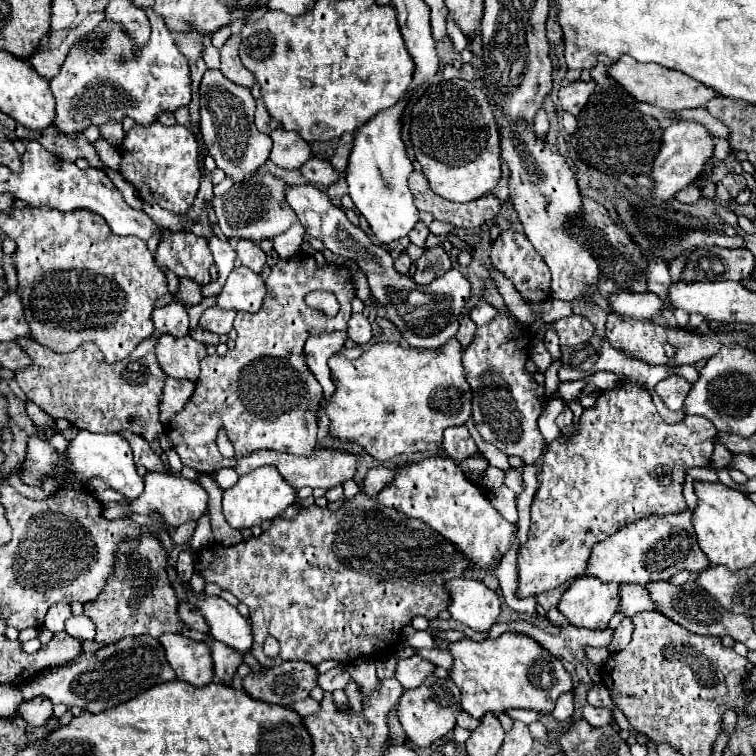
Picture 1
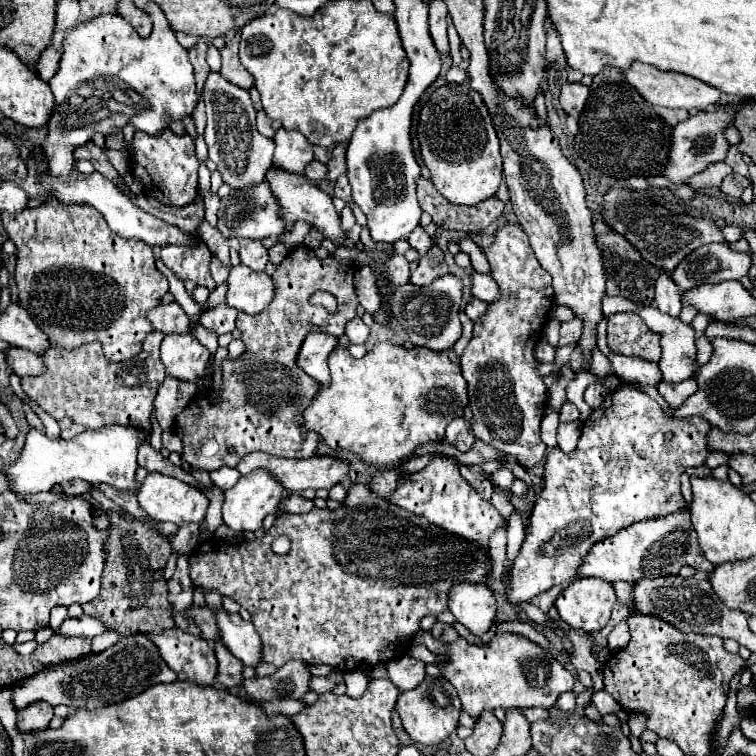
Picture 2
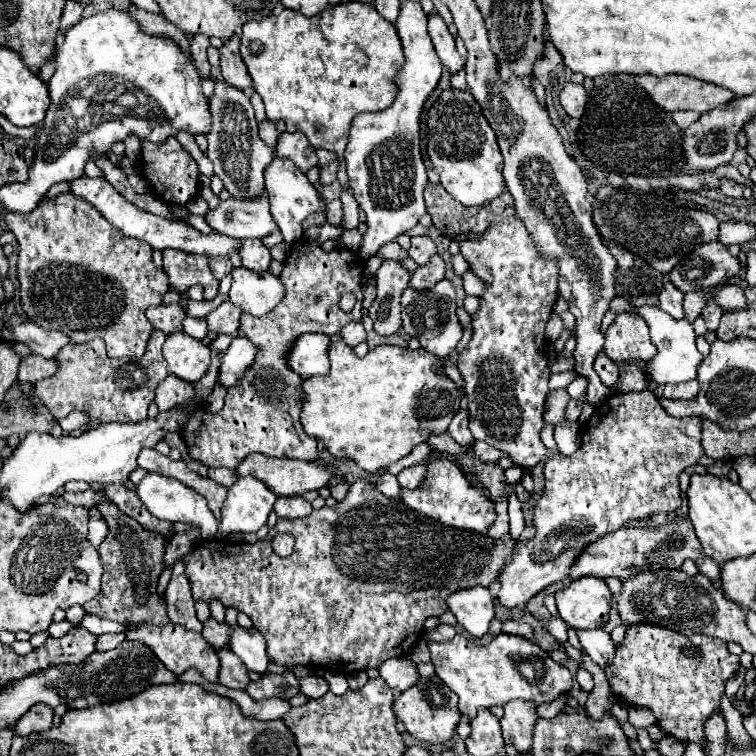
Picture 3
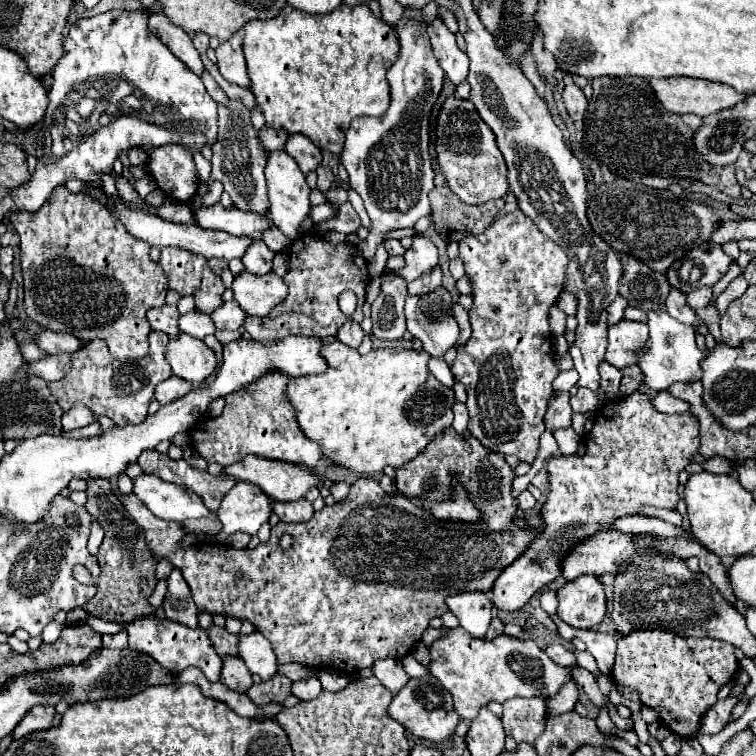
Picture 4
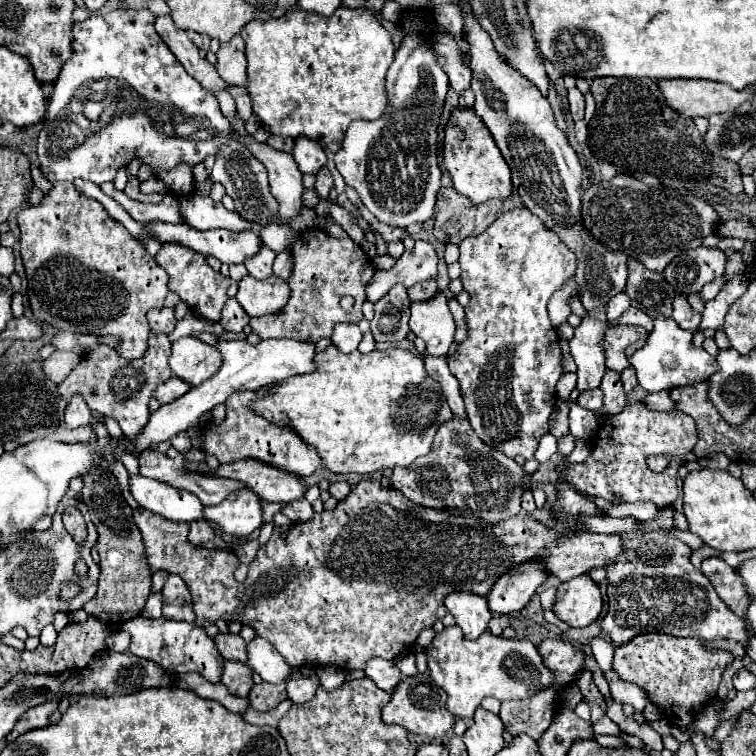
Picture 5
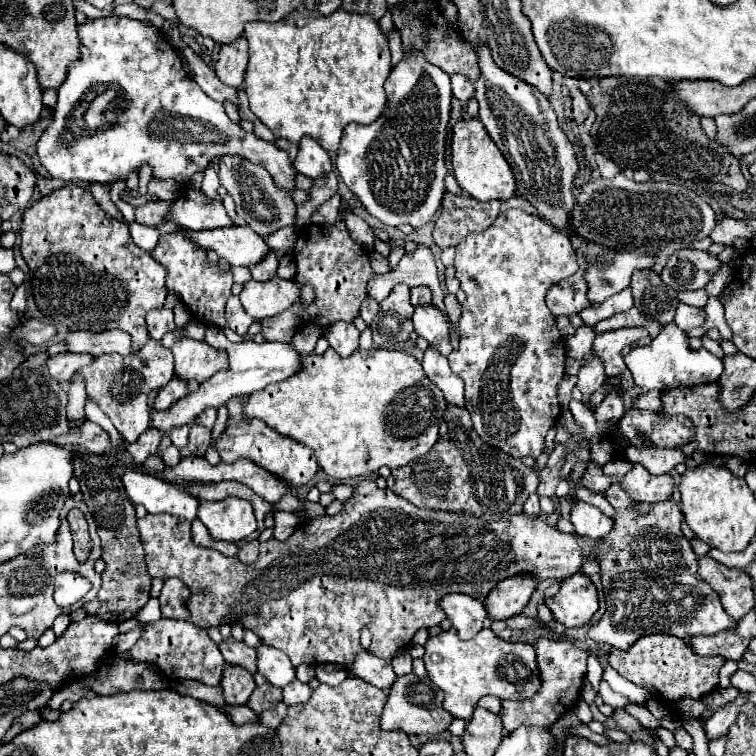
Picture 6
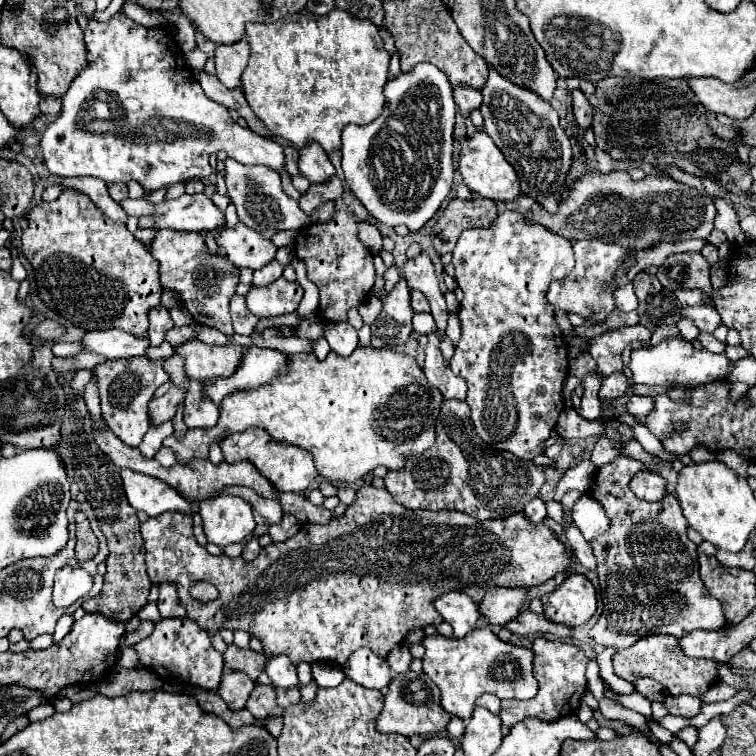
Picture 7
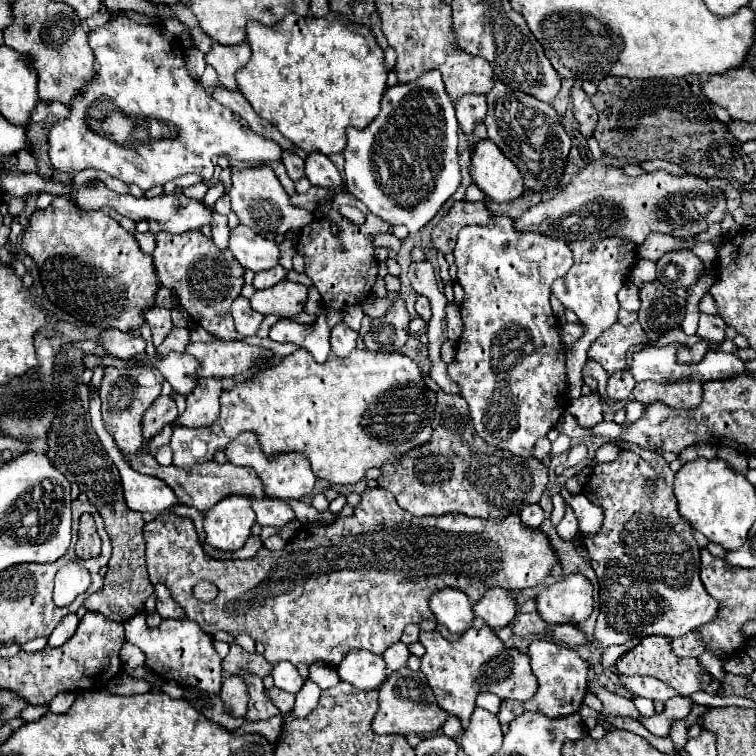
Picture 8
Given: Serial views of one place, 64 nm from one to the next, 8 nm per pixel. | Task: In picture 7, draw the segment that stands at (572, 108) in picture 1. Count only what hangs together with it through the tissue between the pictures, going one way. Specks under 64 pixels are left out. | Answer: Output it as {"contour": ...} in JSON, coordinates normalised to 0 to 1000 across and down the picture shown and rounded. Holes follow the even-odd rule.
{"contour":[[[759,116],[759,119],[757,119],[757,143],[759,143],[759,153],[762,153],[765,167],[767,167],[770,172],[778,169],[780,161],[783,161],[786,146],[783,146],[778,130],[770,124],[767,116]]]}

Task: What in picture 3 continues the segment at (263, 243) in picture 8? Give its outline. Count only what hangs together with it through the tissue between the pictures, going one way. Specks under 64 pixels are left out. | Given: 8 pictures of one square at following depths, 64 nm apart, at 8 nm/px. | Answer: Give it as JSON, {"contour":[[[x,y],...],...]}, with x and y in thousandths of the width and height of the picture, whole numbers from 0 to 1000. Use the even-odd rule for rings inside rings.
{"contour":[[[106,233],[101,238],[93,238],[93,257],[108,265],[116,265],[153,304],[159,304],[164,312],[183,315],[196,320],[204,331],[220,331],[220,328],[233,328],[243,333],[257,333],[257,336],[275,336],[275,339],[302,339],[307,331],[317,328],[317,317],[294,312],[294,310],[278,310],[270,312],[262,304],[257,304],[251,296],[243,294],[228,294],[220,288],[212,288],[206,283],[190,280],[183,272],[172,270],[161,257],[140,238],[140,235],[116,235]]]}

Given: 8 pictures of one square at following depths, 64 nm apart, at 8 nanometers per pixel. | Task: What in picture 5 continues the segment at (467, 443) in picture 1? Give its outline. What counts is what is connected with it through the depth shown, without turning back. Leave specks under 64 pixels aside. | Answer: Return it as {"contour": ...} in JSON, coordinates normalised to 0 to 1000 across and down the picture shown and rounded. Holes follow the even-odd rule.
{"contour":[[[561,471],[561,481],[563,481],[563,492],[585,511],[585,516],[590,519],[590,529],[595,534],[595,542],[601,550],[606,553],[616,553],[616,542],[614,542],[614,529],[608,521],[608,511],[606,503],[598,497],[595,487],[593,487],[593,476],[590,471],[577,474],[577,471]]]}

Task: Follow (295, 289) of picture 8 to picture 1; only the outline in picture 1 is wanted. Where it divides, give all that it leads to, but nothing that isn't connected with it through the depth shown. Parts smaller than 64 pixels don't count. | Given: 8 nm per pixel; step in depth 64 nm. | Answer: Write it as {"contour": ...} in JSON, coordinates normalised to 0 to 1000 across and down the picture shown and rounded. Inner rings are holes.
{"contour":[[[317,352],[304,360],[296,381],[286,389],[286,405],[296,410],[341,413],[349,389],[349,370],[341,362],[331,360],[331,354]]]}

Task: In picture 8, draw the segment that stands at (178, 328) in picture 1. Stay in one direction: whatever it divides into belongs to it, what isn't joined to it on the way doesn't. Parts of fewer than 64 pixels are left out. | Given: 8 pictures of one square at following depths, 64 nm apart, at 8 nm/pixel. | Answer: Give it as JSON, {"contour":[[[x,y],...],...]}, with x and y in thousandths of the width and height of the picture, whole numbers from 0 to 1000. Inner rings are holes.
{"contour":[[[198,407],[193,413],[193,426],[198,429],[201,437],[201,452],[209,460],[214,455],[214,450],[222,444],[222,439],[228,437],[228,423],[225,423],[225,410],[220,407]]]}

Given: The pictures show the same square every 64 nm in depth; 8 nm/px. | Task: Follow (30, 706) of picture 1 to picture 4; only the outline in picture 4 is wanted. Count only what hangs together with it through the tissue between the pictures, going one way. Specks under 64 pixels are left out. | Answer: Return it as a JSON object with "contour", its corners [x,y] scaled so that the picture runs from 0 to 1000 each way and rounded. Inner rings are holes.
{"contour":[[[66,931],[45,934],[40,942],[34,942],[34,952],[29,952],[29,958],[24,958],[24,963],[19,963],[16,976],[21,979],[34,971],[42,971],[45,966],[61,966],[69,960],[69,950],[71,950],[71,934],[66,934]]]}

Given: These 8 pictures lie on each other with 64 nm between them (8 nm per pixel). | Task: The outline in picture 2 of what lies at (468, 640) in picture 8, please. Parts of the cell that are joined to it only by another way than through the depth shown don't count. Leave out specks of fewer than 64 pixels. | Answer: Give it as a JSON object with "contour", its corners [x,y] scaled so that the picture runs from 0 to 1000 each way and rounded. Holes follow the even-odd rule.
{"contour":[[[553,836],[545,844],[548,852],[561,852],[574,865],[593,865],[593,878],[585,884],[585,894],[606,913],[611,939],[624,950],[632,950],[640,939],[656,937],[730,937],[735,923],[757,913],[757,892],[717,854],[685,839],[656,839],[646,852],[622,852],[606,844],[598,852],[587,852],[571,844],[569,836]]]}

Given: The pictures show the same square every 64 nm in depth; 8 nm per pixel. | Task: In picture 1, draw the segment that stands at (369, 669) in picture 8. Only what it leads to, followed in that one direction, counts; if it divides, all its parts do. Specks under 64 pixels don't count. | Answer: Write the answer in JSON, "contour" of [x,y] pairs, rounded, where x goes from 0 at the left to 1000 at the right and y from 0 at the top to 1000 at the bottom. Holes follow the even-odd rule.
{"contour":[[[545,868],[524,878],[524,897],[532,902],[537,913],[542,913],[542,910],[553,910],[561,902],[561,897],[574,892],[574,886],[577,881],[569,873],[558,868]]]}

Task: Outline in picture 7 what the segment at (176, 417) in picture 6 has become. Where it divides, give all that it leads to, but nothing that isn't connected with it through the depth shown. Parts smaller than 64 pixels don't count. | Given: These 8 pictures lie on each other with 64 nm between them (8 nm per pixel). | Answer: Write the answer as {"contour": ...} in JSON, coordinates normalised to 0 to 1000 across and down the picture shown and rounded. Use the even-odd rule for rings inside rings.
{"contour":[[[262,431],[259,434],[259,447],[272,452],[272,455],[283,455],[283,458],[296,458],[302,455],[302,444],[296,444],[291,437],[286,434],[275,434],[275,431]],[[333,455],[325,458],[315,489],[307,497],[291,497],[283,505],[272,505],[267,521],[270,526],[278,526],[283,534],[291,537],[299,524],[320,516],[339,516],[347,508],[370,500],[376,492],[381,492],[381,468]]]}

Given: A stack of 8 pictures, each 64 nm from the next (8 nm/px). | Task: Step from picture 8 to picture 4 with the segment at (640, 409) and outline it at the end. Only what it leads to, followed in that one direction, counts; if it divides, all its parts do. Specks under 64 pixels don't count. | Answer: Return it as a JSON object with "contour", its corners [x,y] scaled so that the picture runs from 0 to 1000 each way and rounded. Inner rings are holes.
{"contour":[[[881,516],[865,524],[865,540],[870,540],[878,548],[910,548],[913,545],[913,534],[889,526]]]}

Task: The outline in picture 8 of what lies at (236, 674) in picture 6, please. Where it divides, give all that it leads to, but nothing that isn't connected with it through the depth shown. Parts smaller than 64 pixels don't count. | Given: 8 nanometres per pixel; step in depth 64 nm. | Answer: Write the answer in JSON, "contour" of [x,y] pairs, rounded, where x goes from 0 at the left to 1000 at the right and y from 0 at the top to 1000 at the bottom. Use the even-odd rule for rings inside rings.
{"contour":[[[299,894],[291,923],[307,947],[323,947],[328,931],[328,907],[317,894]]]}

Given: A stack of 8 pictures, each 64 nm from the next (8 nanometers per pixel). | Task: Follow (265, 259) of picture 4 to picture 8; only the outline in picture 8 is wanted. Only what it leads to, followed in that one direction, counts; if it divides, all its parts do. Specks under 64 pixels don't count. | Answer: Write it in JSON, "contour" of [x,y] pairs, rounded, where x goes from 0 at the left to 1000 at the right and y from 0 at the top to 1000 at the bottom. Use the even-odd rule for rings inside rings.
{"contour":[[[370,349],[357,357],[347,357],[336,365],[336,381],[357,381],[368,376],[370,370],[376,370],[376,365],[378,365],[378,357]]]}

